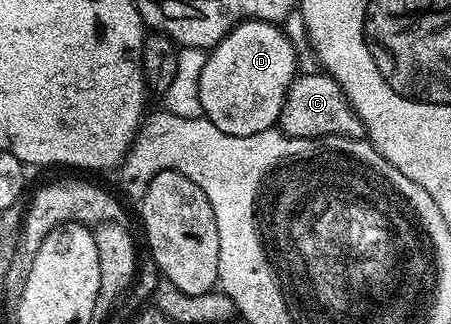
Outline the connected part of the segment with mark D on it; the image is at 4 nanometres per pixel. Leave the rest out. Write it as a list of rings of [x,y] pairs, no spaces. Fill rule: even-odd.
[[[243,21],[208,50],[206,66],[199,77],[199,99],[202,100],[204,118],[227,135],[255,135],[270,132],[280,122],[285,95],[298,76],[295,51],[287,39],[284,28],[271,21]]]

